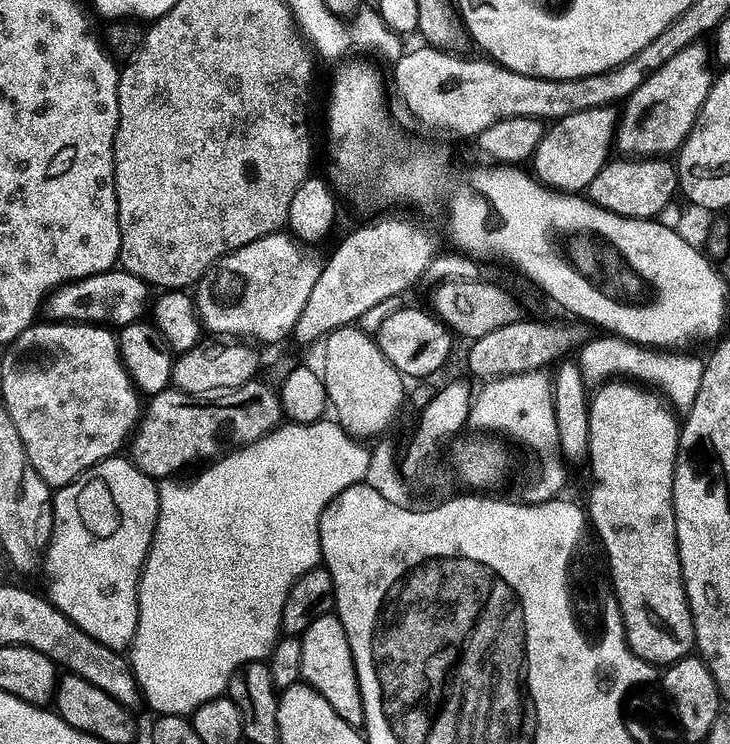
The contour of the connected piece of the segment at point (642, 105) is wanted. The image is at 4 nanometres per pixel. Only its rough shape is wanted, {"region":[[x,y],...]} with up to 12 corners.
{"region":[[682,50],[623,105],[628,158],[672,158],[712,89],[708,56]]}

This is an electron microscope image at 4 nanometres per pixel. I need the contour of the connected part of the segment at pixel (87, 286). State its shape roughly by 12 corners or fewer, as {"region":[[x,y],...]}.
{"region":[[115,268],[45,301],[49,323],[139,323],[151,287]]}

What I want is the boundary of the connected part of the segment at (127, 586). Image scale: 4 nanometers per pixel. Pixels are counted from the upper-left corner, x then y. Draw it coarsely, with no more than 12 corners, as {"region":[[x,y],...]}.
{"region":[[131,459],[54,496],[47,599],[131,649],[160,517]]}

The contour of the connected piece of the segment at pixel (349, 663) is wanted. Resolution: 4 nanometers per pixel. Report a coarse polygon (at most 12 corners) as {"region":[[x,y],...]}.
{"region":[[340,617],[313,619],[300,672],[350,726],[364,703]]}

